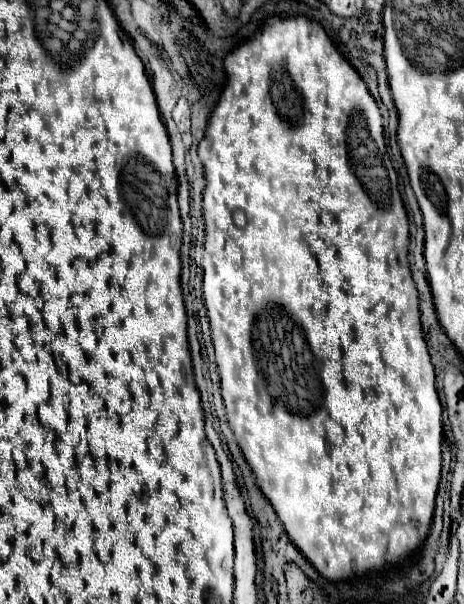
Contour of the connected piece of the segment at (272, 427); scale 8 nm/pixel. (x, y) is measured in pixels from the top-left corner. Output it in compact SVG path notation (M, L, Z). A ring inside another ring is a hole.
M269 16L253 38L227 54L223 66L227 84L211 112L205 138L199 144L199 158L207 180L203 192L203 298L211 322L227 420L285 532L327 580L385 570L385 566L397 564L419 548L429 534L441 476L443 420L435 372L421 332L419 292L409 270L409 220L399 194L397 174L387 154L381 112L359 72L337 50L323 26L307 16ZM237 210L245 214L243 228L235 224L233 214Z

